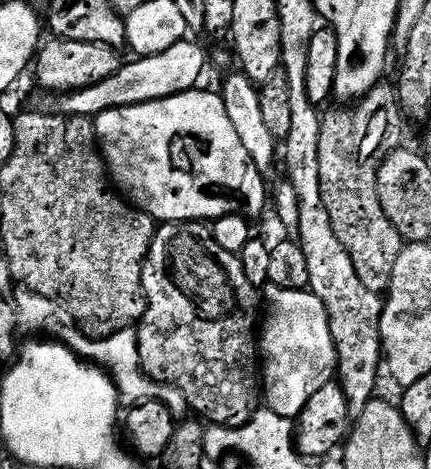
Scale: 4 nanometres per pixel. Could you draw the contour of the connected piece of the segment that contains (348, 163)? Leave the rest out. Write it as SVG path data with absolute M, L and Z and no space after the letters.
M381 82L373 86L361 100L351 106L329 107L321 115L322 138L318 142L318 178L322 178L322 202L330 214L330 226L338 234L338 242L346 246L362 286L377 294L387 293L394 262L406 247L394 230L382 202L378 202L378 170L389 152L401 143L406 117L400 106L395 83Z

